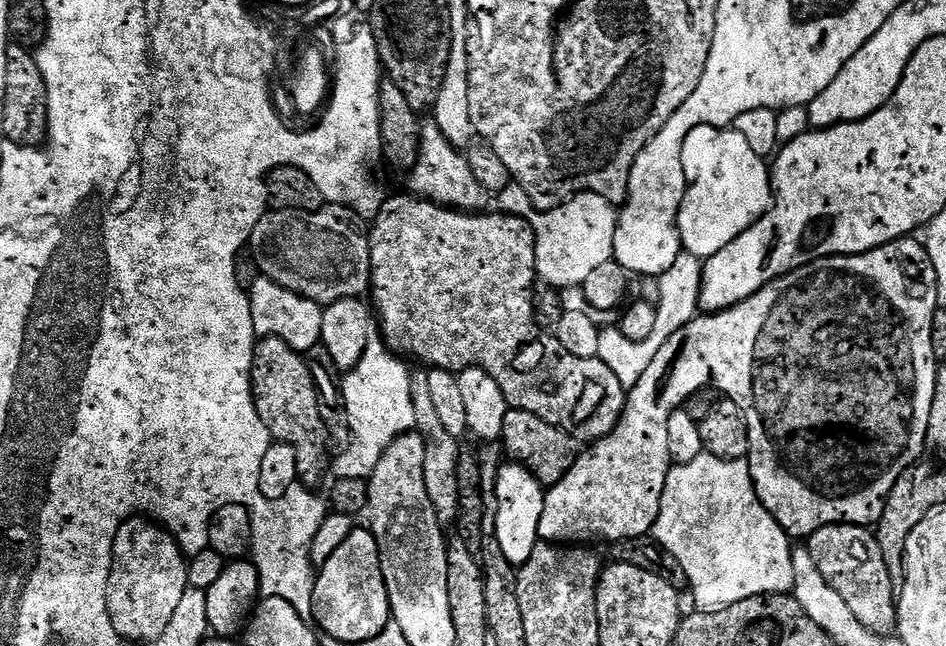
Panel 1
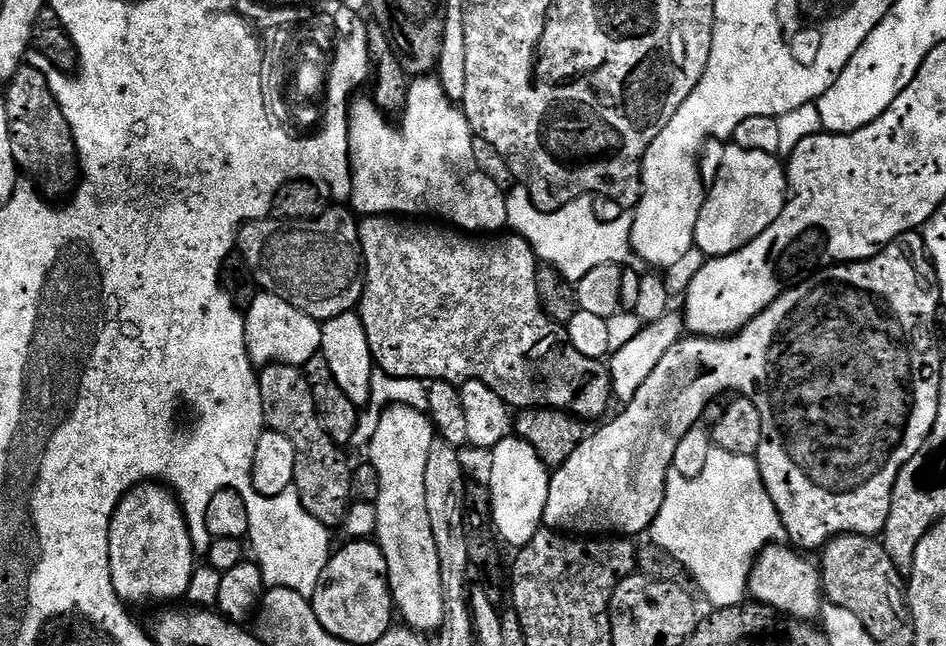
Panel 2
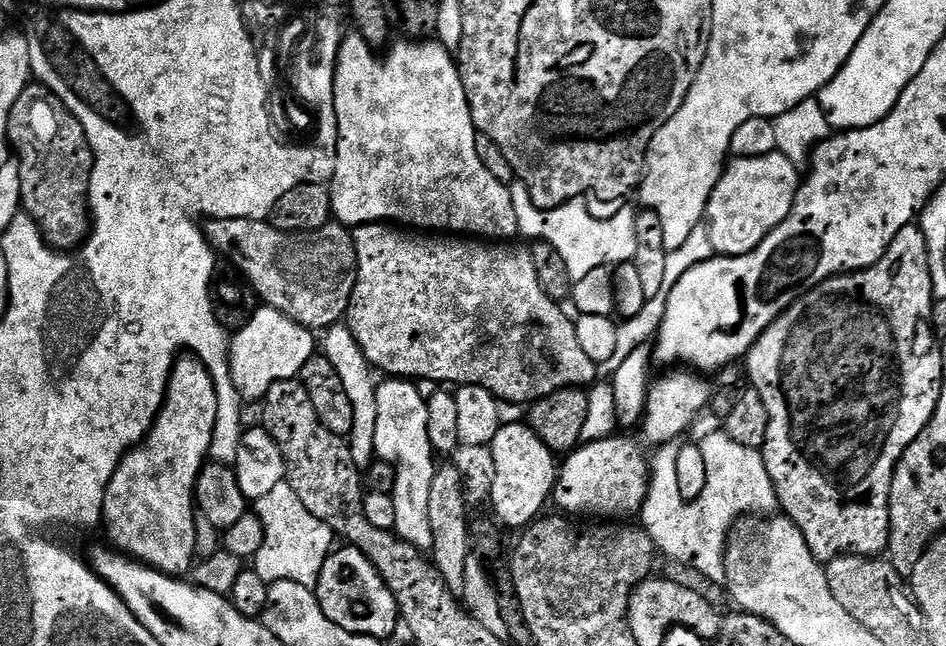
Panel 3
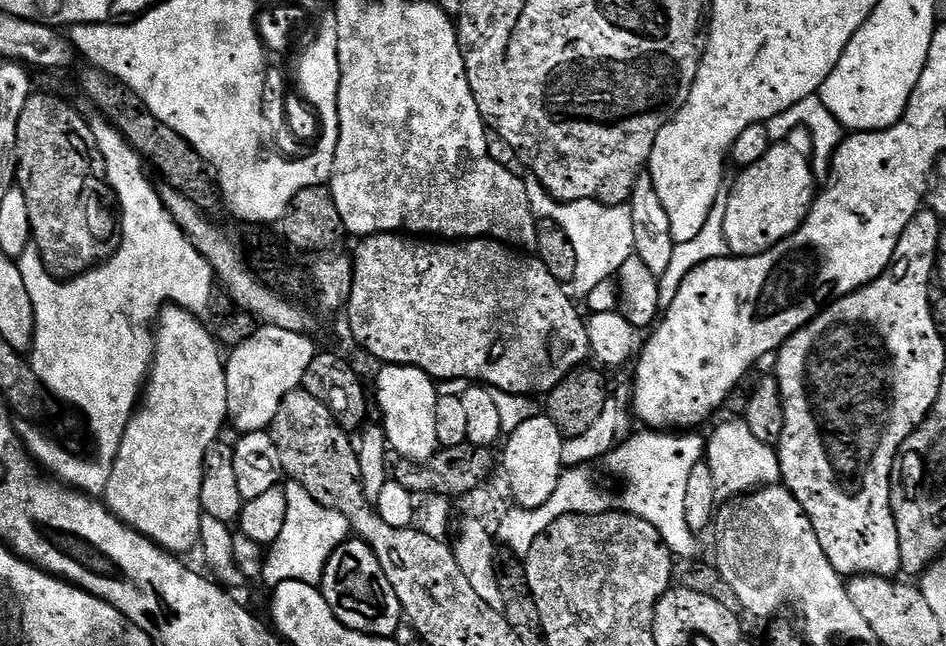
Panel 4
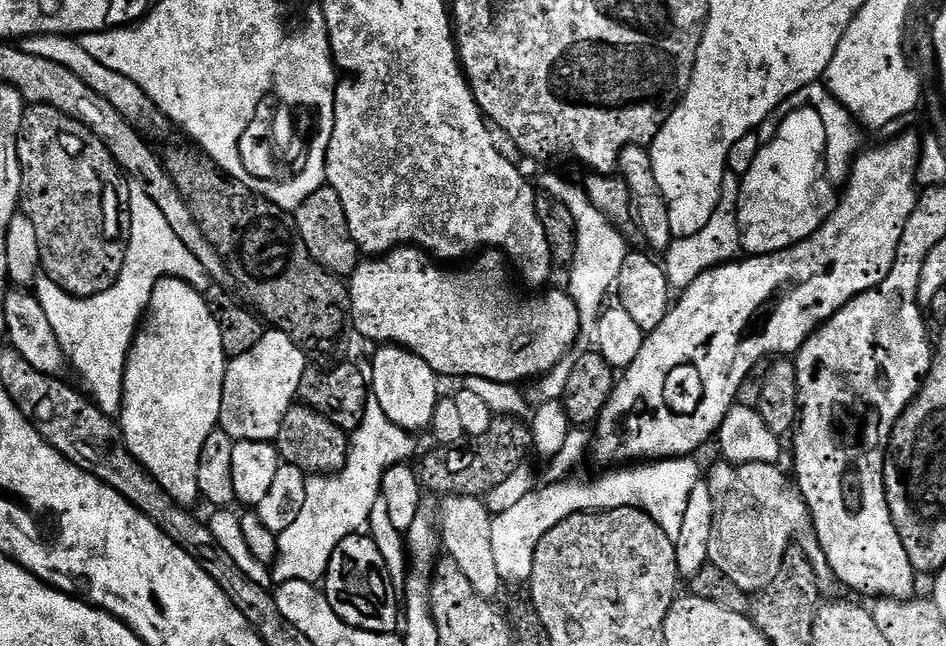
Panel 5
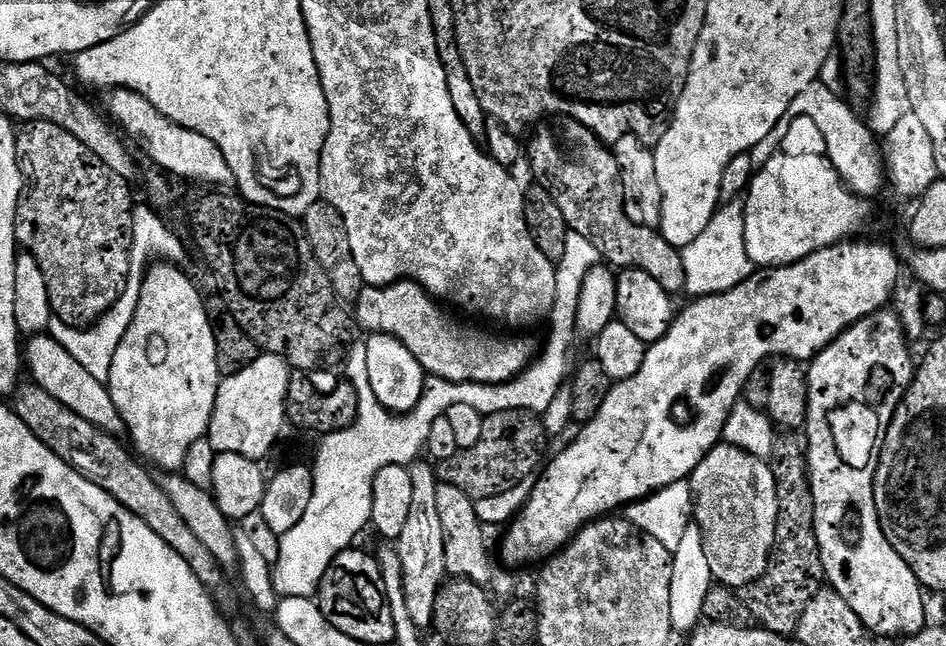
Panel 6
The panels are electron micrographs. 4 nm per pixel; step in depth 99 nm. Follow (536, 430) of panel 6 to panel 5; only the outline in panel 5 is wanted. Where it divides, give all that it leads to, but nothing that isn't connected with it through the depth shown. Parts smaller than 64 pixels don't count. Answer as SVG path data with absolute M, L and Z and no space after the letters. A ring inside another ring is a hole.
M498 416L493 419L490 430L488 430L486 434L473 437L469 444L471 444L470 451L465 454L464 462L460 463L458 468L452 468L452 458L448 454L442 455L441 458L436 452L428 455L422 464L418 466L418 475L421 485L427 491L429 489L438 494L437 496L457 495L484 498L490 490L497 488L498 484L502 484L510 475L520 469L522 465L525 465L528 452L530 454L531 431L529 427L521 421Z

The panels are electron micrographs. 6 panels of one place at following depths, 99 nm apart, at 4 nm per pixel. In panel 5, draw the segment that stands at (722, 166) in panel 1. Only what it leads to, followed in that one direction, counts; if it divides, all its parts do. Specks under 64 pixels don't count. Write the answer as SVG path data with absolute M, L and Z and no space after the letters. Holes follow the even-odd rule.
M809 107L798 108L789 113L778 124L776 139L767 141L761 147L758 158L754 158L754 166L750 166L750 170L738 184L740 201L736 203L736 213L740 227L740 247L752 258L793 248L798 242L810 238L810 234L814 234L825 224L838 203L837 189L828 179L828 165L824 154L826 126L822 126L822 118Z

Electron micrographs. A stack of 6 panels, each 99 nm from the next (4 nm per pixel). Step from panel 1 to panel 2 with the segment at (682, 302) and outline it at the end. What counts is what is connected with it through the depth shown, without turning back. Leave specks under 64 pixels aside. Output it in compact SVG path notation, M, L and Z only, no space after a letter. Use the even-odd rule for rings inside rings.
M621 310L607 321L610 344L615 350L610 356L610 371L612 374L612 394L621 405L632 401L634 394L638 394L638 386L650 378L654 366L662 362L666 350L674 346L685 335L684 317L679 311L670 310L653 324L647 324L637 318L630 310Z

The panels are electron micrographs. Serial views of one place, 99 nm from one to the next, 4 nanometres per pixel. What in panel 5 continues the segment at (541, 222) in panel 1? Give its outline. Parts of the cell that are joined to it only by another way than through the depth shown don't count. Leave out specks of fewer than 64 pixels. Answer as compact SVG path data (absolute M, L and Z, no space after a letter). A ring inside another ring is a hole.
M544 176L540 180L539 187L545 188L547 195L559 204L565 204L576 223L576 257L573 258L568 276L566 291L578 307L579 338L573 348L573 353L562 360L544 376L539 377L529 388L526 395L528 401L539 406L550 401L561 401L566 390L566 383L570 380L570 373L574 370L577 356L584 356L588 352L597 351L599 343L600 313L605 307L604 295L613 291L618 274L622 270L622 262L627 258L630 251L629 245L624 245L625 233L612 224L605 216L593 206L579 183L567 184L560 176Z

